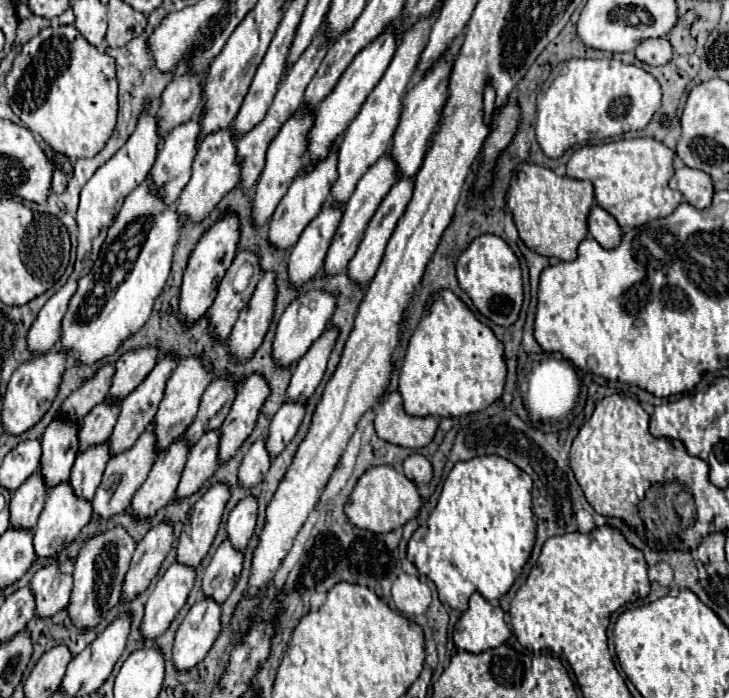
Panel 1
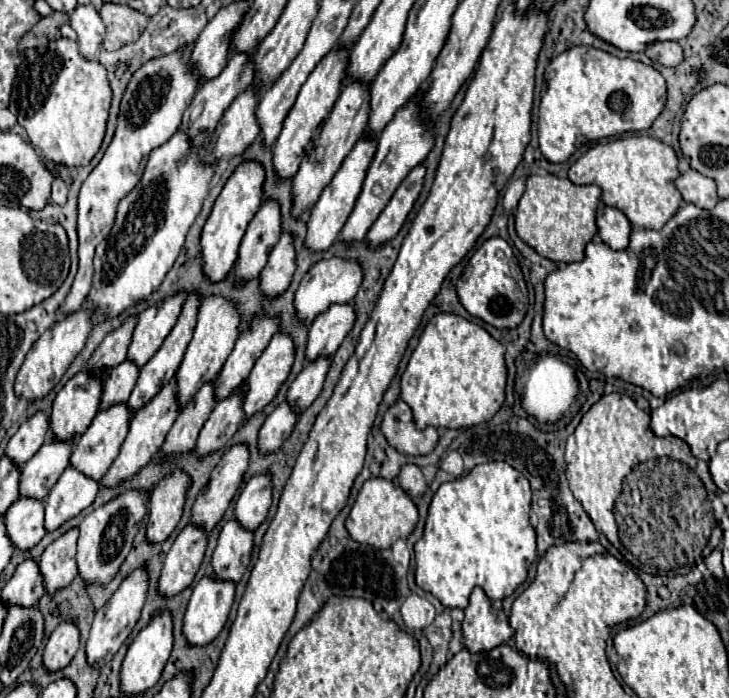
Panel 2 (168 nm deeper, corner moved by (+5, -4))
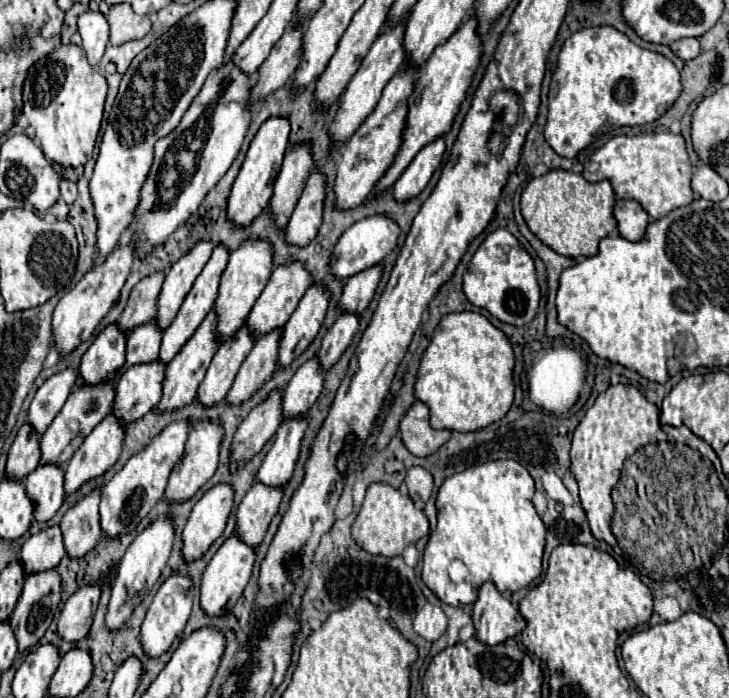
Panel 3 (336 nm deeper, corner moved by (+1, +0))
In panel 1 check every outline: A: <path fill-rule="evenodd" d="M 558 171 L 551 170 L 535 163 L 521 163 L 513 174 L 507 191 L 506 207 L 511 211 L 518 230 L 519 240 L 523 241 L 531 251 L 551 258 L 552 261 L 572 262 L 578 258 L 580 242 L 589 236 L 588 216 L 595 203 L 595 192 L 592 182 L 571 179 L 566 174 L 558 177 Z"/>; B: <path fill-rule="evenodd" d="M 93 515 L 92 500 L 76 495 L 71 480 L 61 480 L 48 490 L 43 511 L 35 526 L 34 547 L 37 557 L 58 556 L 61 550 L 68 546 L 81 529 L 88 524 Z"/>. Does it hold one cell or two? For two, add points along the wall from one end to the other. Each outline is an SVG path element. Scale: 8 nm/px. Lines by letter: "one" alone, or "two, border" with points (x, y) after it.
A: one
B: one

